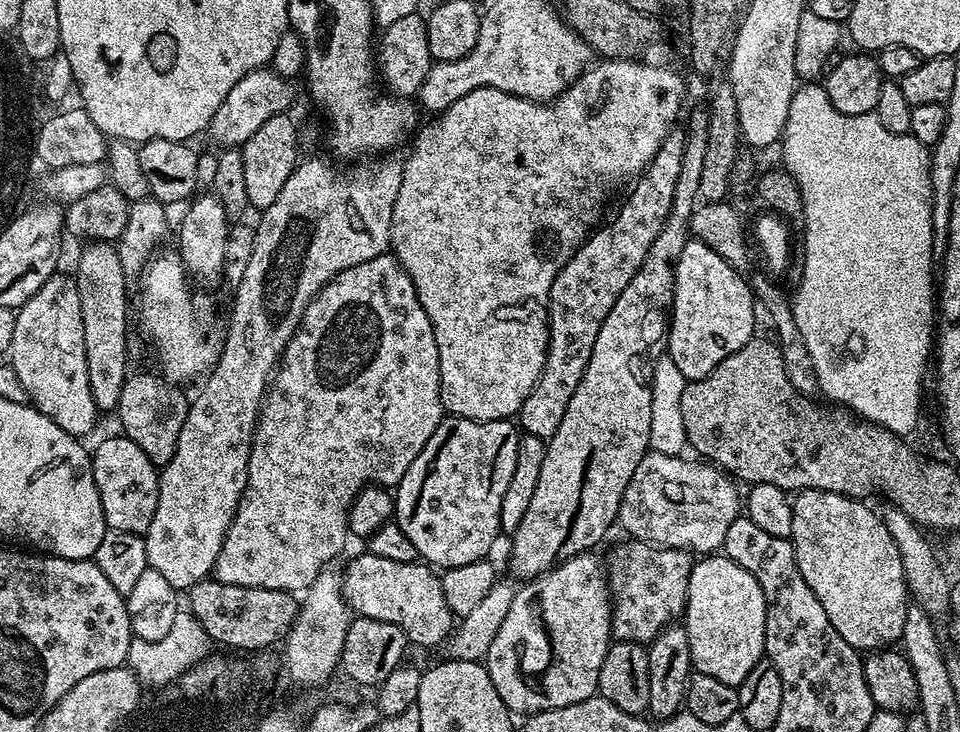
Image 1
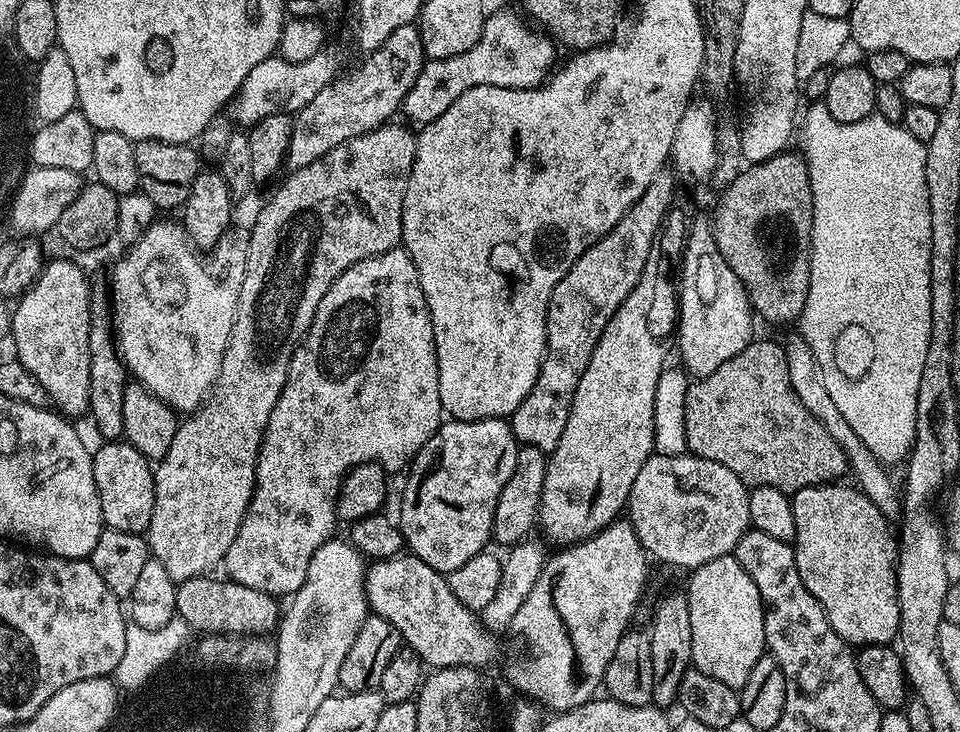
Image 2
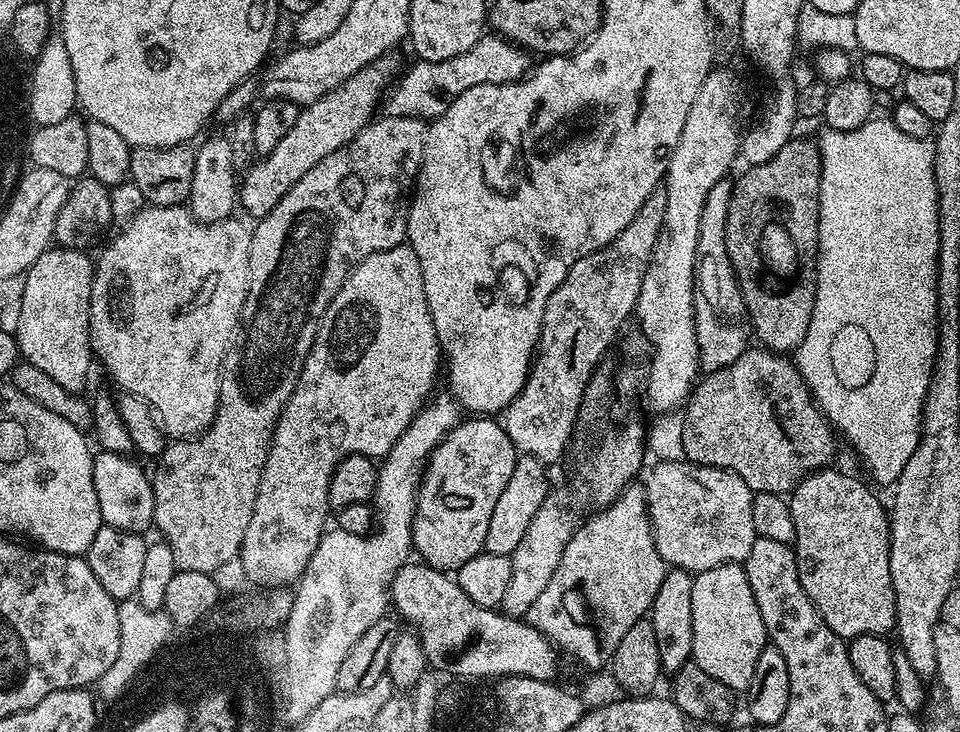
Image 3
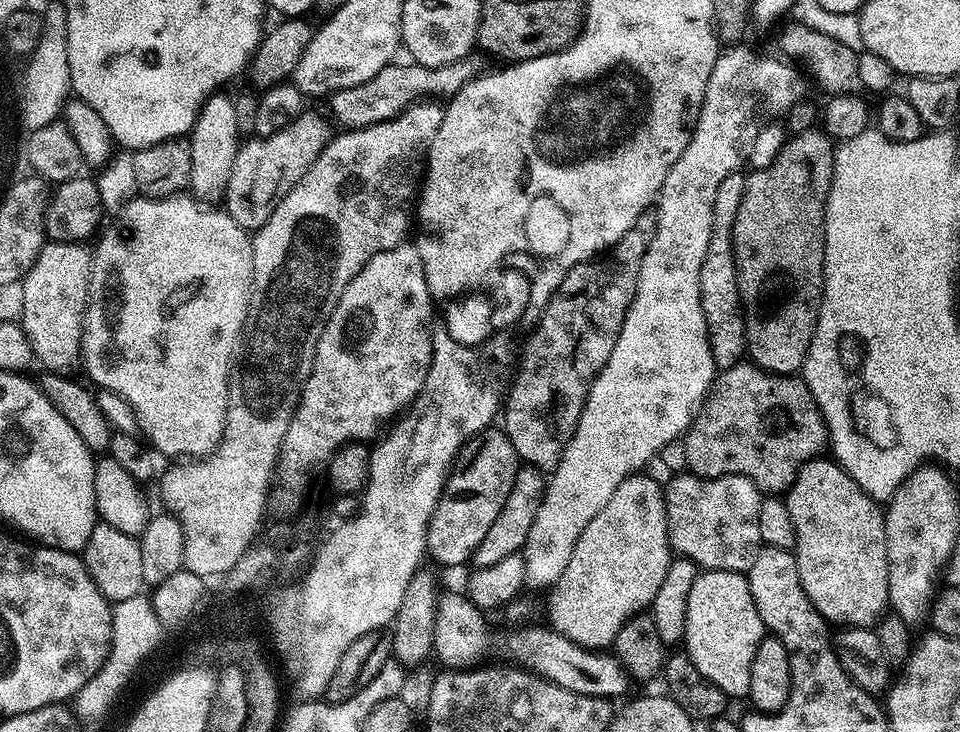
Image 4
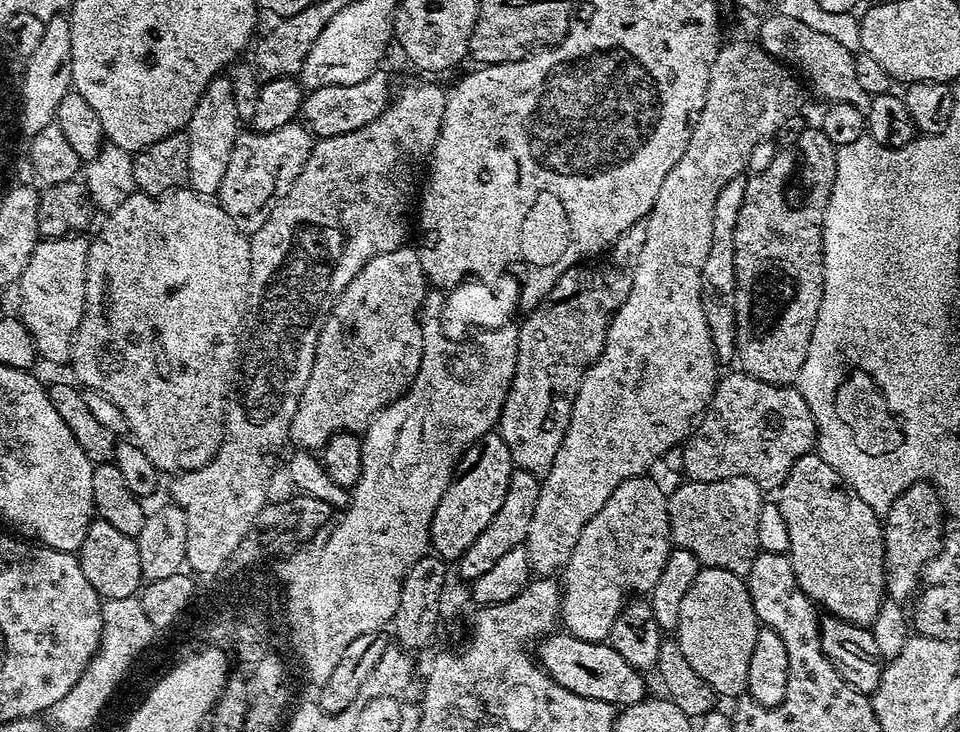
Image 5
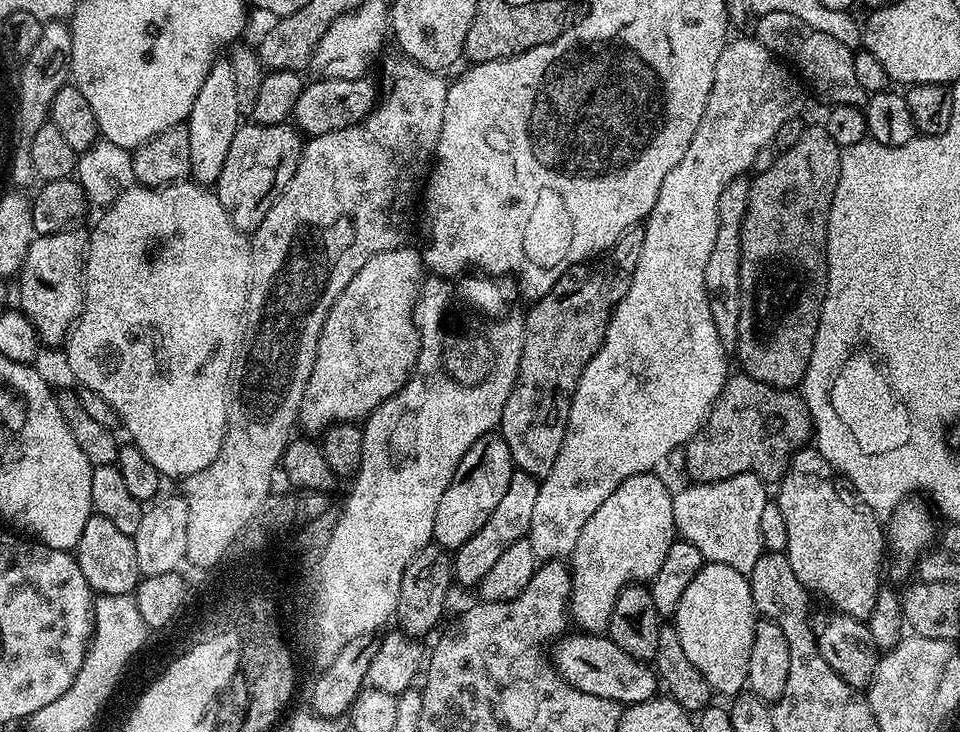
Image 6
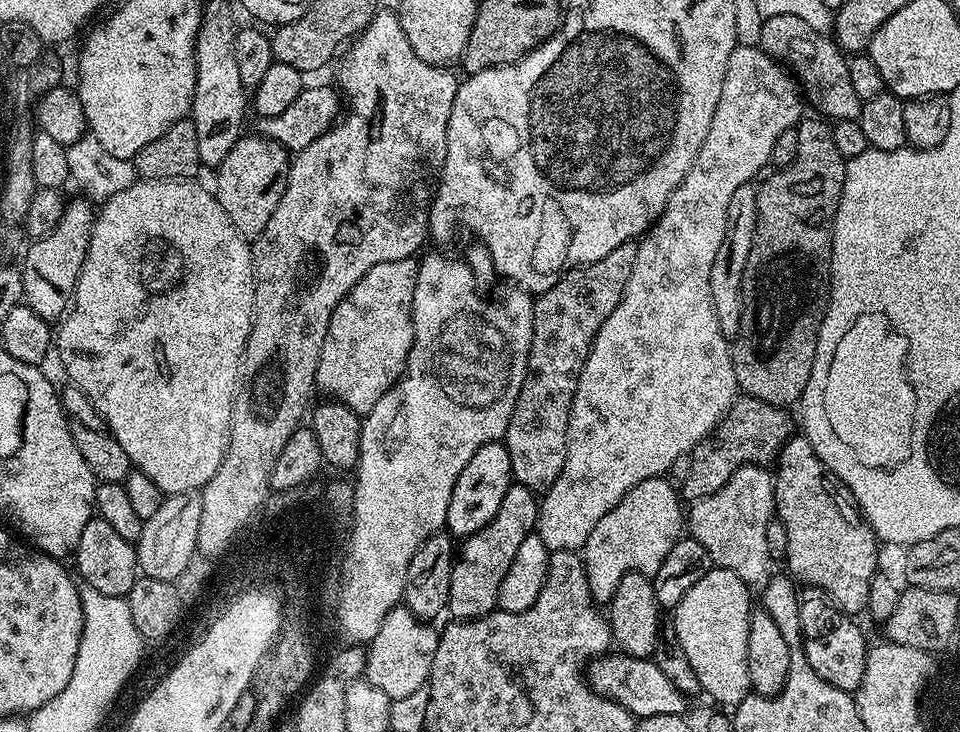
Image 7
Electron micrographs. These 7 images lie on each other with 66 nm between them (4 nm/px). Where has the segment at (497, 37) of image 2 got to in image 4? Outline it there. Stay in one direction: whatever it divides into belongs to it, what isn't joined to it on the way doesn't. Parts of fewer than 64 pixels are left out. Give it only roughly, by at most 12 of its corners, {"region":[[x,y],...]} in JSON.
{"region":[[479,55],[427,68],[386,65],[331,93],[343,129],[451,98],[481,75]]}

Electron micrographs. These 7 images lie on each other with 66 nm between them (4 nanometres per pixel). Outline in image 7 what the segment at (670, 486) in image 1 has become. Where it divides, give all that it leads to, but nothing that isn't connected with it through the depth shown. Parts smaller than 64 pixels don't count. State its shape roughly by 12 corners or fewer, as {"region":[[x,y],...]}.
{"region":[[743,464],[695,501],[691,539],[749,586],[769,575],[774,476]]}

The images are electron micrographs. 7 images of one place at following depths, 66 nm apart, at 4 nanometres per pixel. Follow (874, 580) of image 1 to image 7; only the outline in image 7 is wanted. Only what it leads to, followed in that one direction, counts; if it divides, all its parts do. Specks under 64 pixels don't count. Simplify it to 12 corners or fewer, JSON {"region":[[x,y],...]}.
{"region":[[788,437],[774,461],[787,571],[863,613],[876,532]]}

